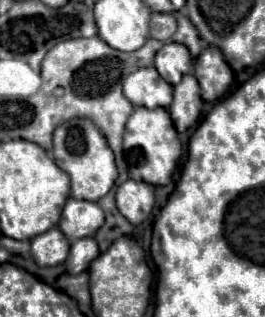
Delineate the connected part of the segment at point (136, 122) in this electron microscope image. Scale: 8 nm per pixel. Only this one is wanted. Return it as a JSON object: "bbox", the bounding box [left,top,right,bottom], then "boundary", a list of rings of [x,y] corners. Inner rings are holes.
{"bbox":[124,108,182,186],"boundary":[[[136,108],[132,112],[132,116],[126,122],[126,132],[124,132],[124,156],[130,170],[134,170],[144,182],[152,186],[166,186],[176,170],[180,152],[182,152],[182,146],[180,146],[180,140],[178,140],[178,134],[174,130],[168,110]]]}

